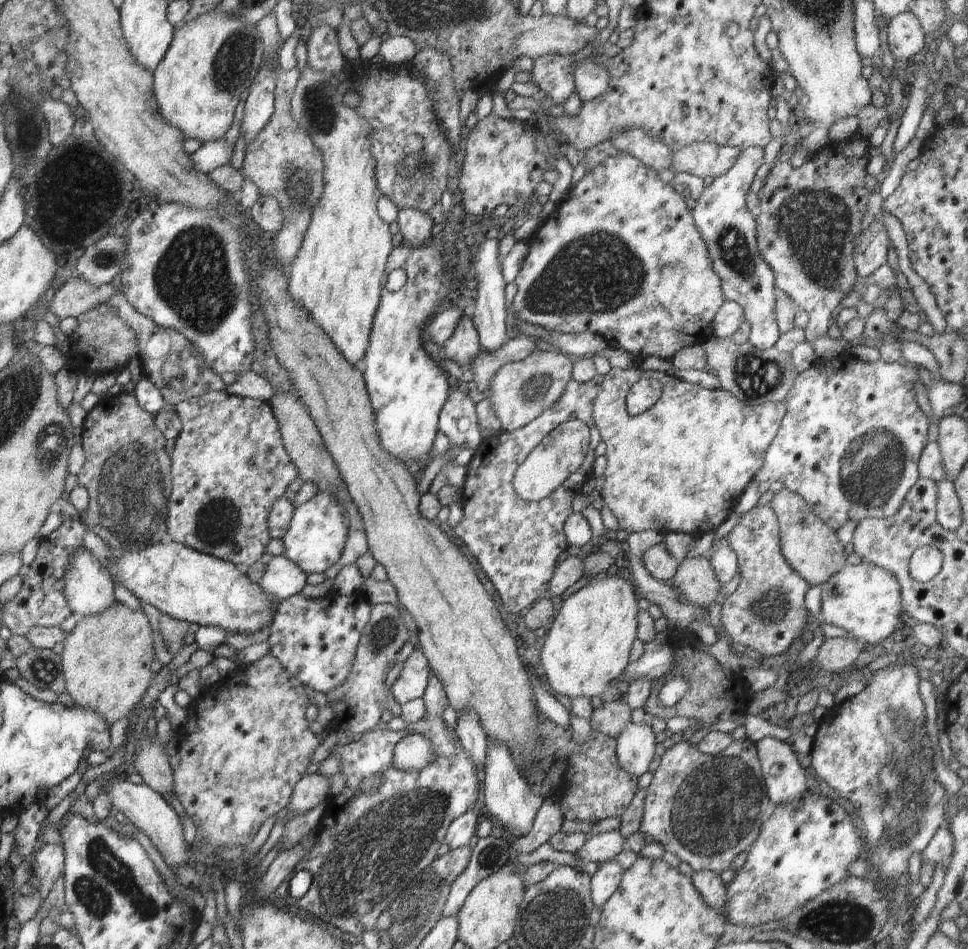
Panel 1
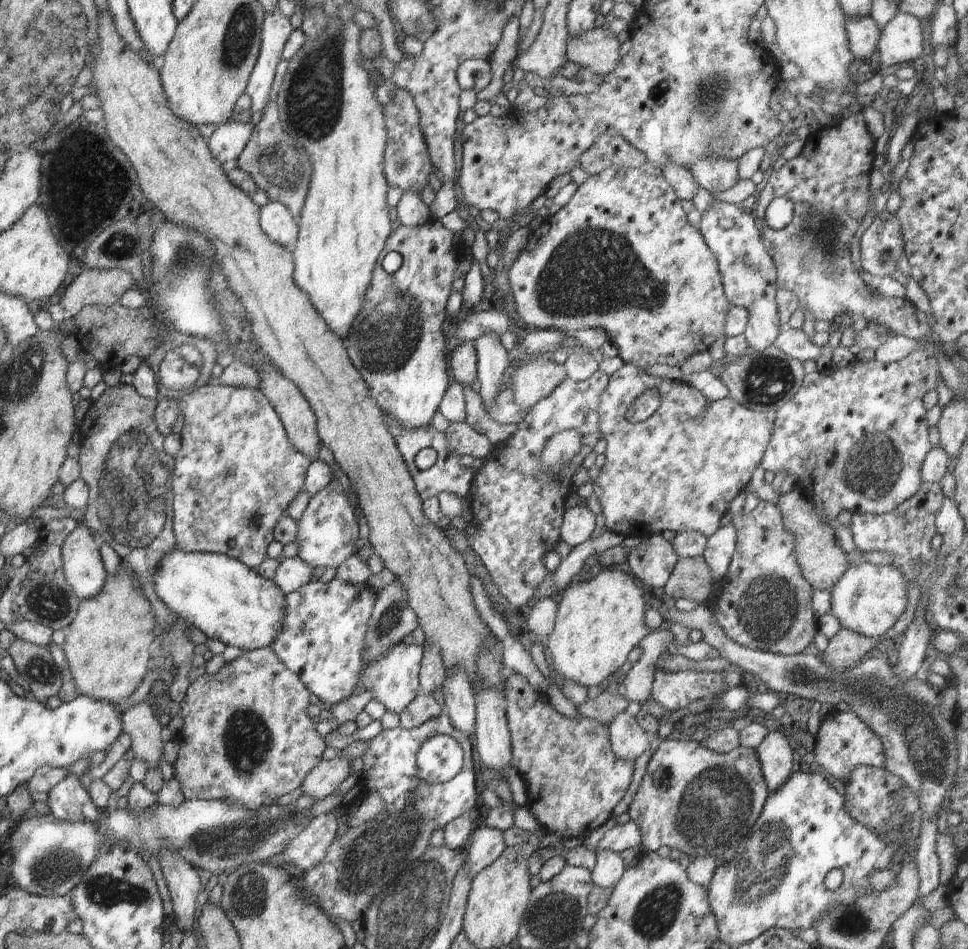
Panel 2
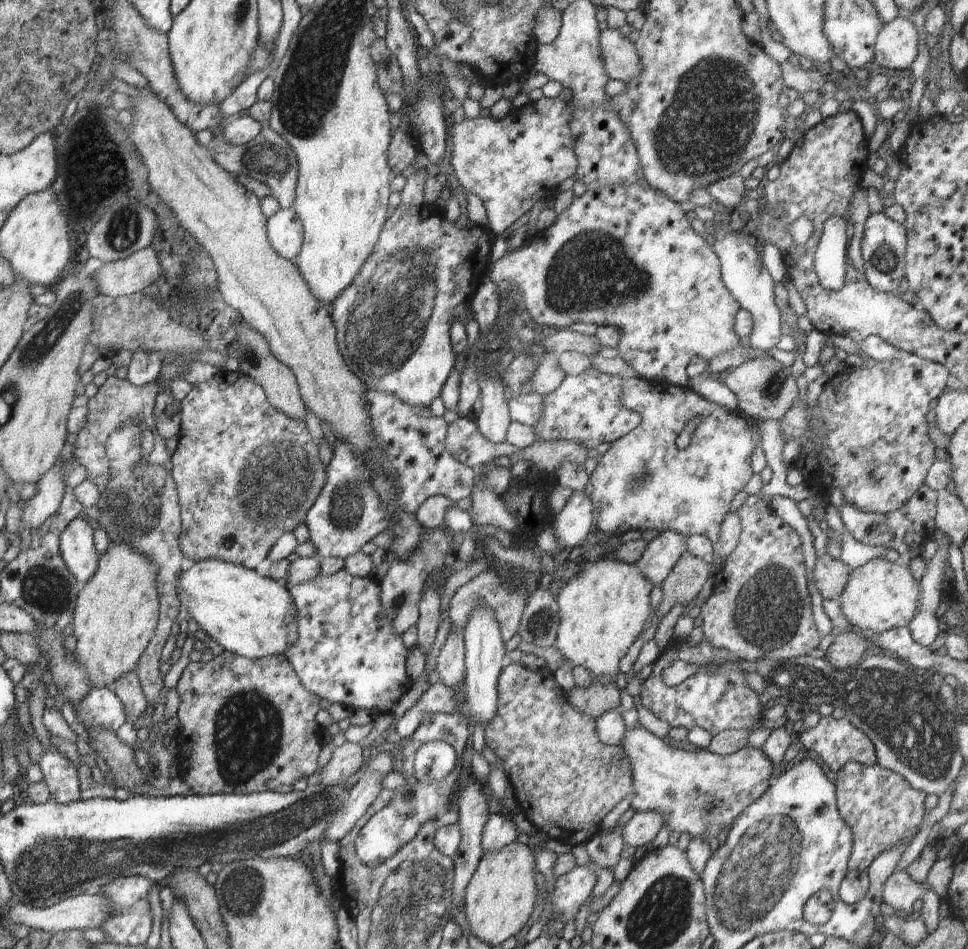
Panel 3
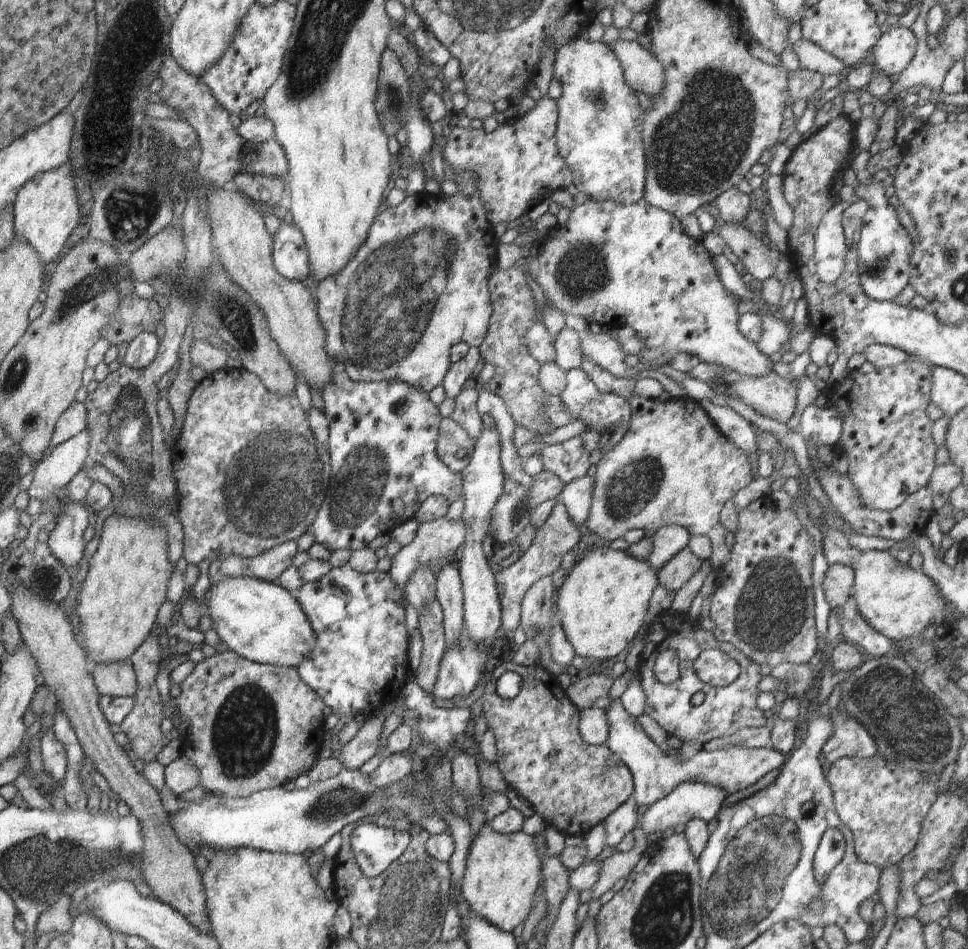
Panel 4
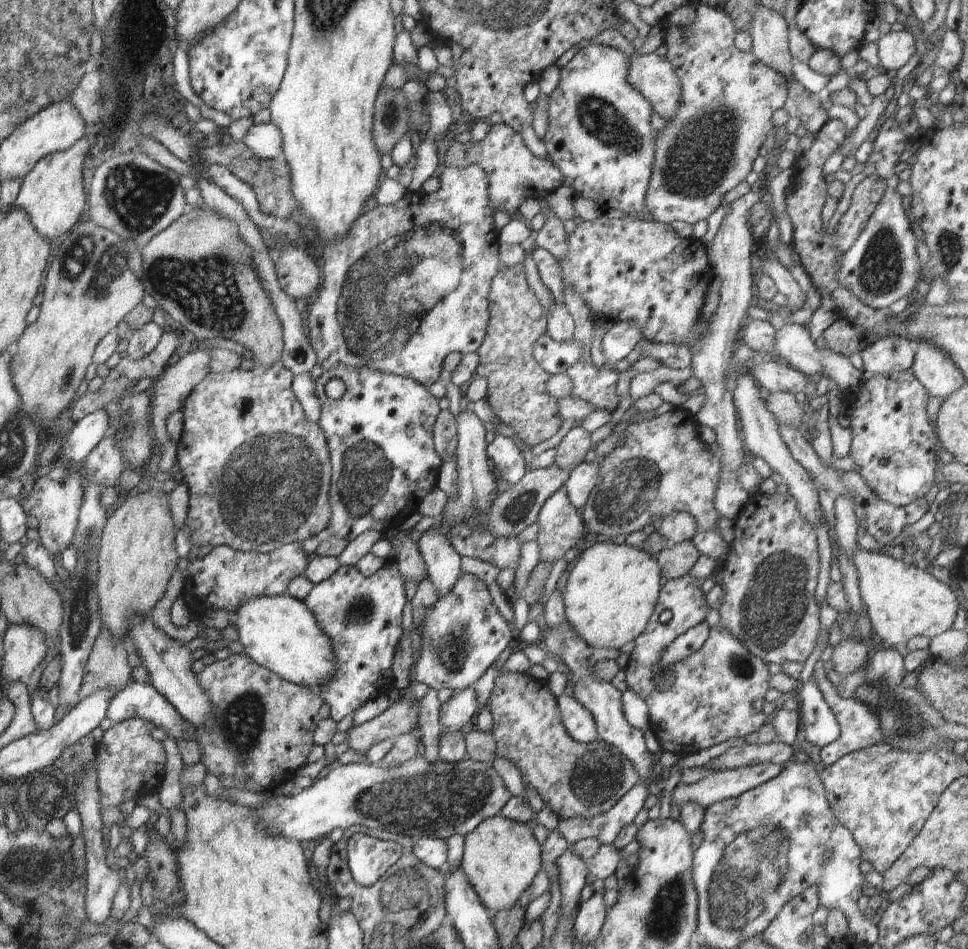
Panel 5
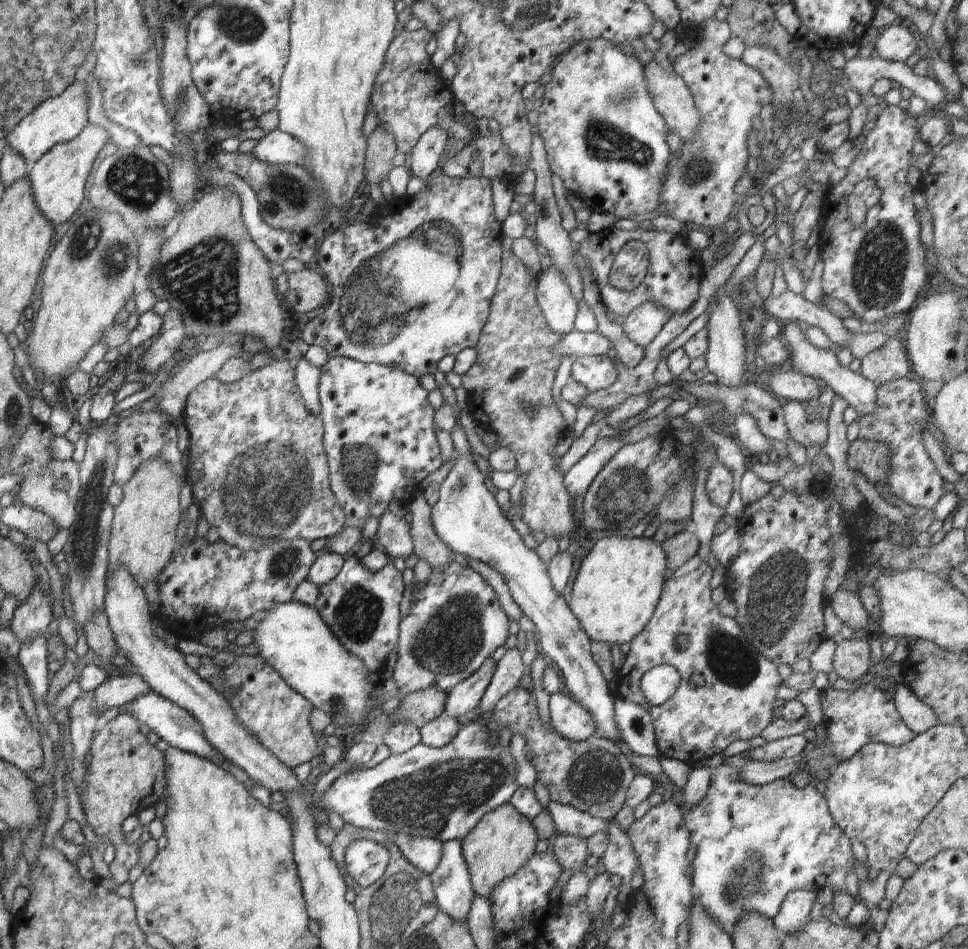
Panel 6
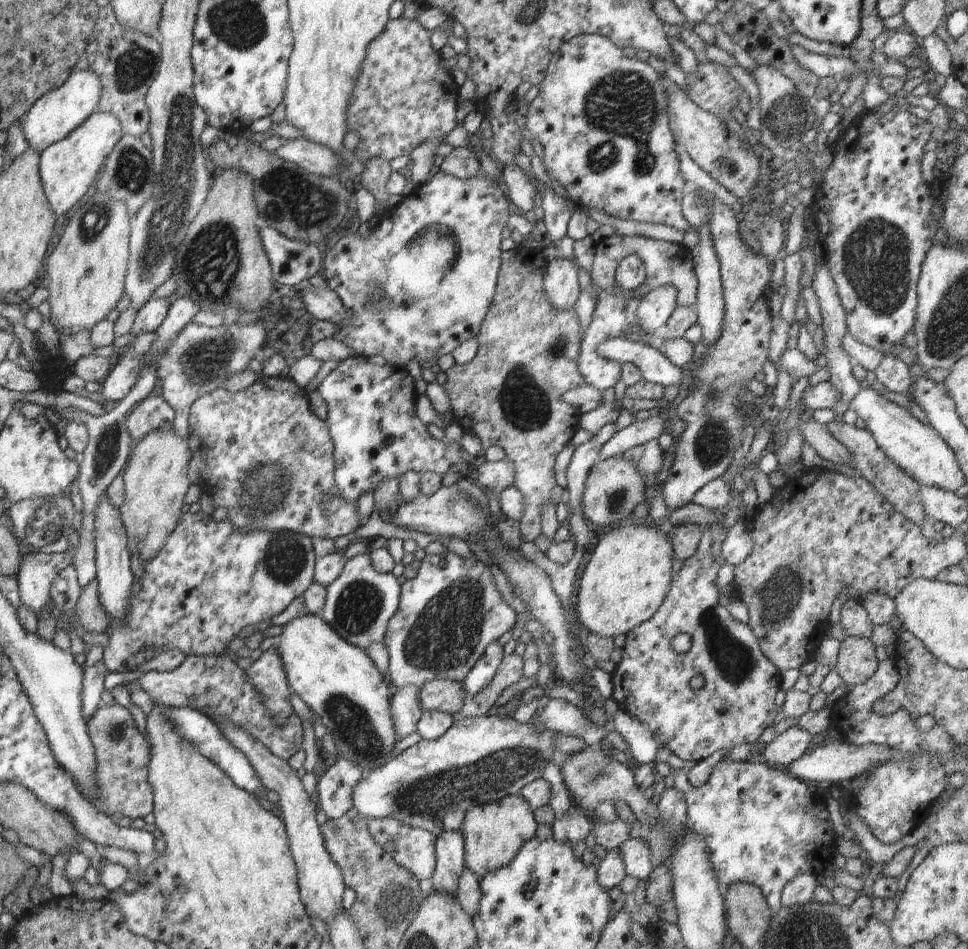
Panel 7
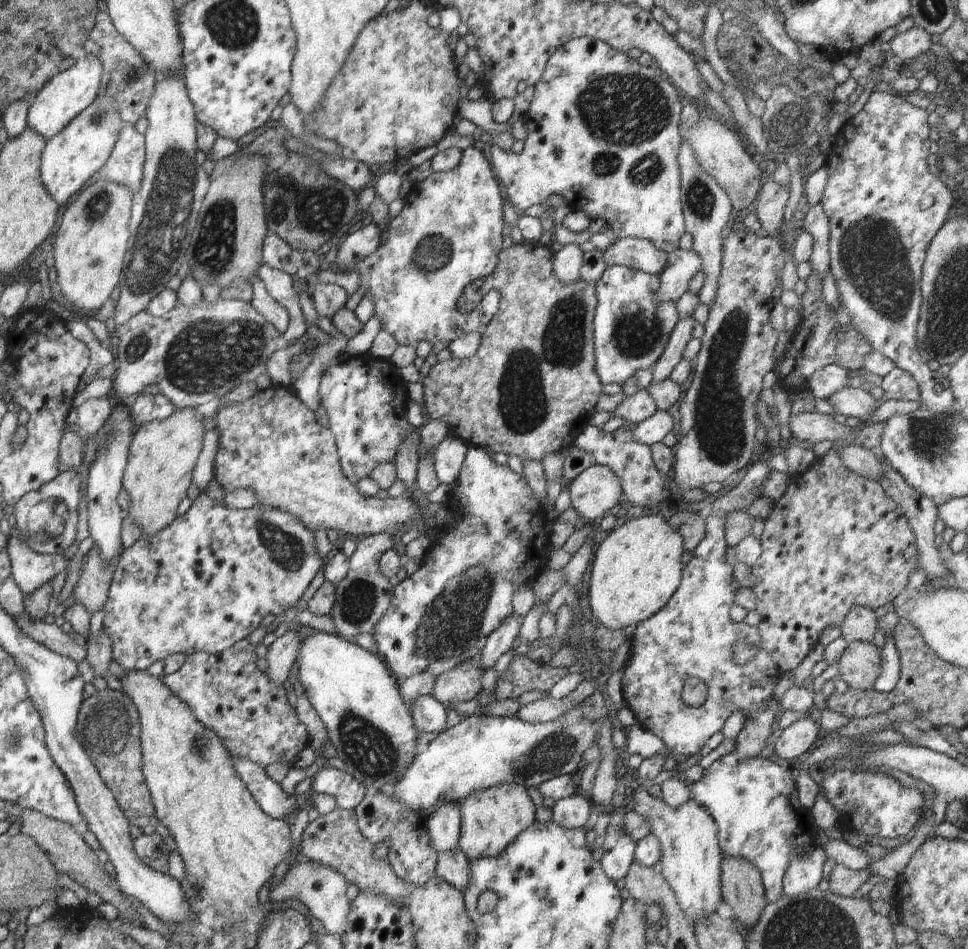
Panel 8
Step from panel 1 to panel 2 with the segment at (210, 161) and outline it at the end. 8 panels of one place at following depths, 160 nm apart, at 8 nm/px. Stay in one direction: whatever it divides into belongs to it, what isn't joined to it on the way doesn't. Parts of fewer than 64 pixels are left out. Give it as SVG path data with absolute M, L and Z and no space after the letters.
M228 120L218 125L207 140L212 156L215 156L220 164L224 164L228 160L237 160L248 144L253 128L254 125L250 121Z

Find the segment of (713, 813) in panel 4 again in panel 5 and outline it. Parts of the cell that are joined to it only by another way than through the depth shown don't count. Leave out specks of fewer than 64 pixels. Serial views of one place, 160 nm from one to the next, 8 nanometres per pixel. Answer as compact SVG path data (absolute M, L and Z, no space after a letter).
M760 764L758 766L746 766L746 768L736 768L734 770L718 771L716 774L710 774L695 783L684 783L680 780L674 787L671 795L672 806L677 806L681 811L684 804L688 802L694 802L698 804L700 808L706 810L710 808L712 804L722 802L722 800L728 800L742 796L744 792L748 792L765 784L768 780L772 780L780 774L782 766L778 764Z

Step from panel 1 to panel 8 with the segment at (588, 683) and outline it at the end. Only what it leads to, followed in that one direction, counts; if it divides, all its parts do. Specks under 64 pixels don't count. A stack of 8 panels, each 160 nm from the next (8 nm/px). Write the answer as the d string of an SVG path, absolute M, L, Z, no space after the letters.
M658 514L631 519L609 531L594 556L588 595L593 621L622 630L648 620L666 606L682 577L682 536Z

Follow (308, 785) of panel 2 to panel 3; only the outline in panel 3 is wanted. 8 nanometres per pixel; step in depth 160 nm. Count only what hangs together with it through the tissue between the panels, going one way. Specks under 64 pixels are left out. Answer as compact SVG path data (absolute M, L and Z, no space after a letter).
M346 741L334 748L332 756L320 773L322 785L342 785L346 779L360 770L363 765L363 746L359 743Z

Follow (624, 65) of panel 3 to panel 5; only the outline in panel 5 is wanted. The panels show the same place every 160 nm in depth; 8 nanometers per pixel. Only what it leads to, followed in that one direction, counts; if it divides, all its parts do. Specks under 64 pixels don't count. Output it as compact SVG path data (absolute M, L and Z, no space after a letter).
M654 53L630 54L626 60L628 84L646 98L653 112L664 120L672 120L678 112L682 88L670 62Z

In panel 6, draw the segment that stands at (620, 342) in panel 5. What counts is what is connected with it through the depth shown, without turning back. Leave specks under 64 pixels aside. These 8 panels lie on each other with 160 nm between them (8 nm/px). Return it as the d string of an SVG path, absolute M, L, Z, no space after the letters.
M646 302L628 314L621 328L630 342L646 348L658 337L668 320L668 314L662 306Z

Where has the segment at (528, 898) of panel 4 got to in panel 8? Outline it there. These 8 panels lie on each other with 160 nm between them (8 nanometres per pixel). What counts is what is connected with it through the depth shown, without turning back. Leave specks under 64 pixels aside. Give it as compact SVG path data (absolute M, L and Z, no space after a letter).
M498 784L492 788L478 790L472 792L470 796L466 796L459 804L459 812L461 816L461 832L459 838L459 850L466 856L468 860L478 860L478 858L494 858L500 852L506 850L506 846L510 842L522 834L526 828L530 828L536 821L535 803L529 798L527 789L520 784Z

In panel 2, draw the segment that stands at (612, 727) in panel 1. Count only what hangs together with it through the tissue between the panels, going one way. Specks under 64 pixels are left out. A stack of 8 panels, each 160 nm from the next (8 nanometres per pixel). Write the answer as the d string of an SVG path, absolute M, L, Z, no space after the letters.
M614 687L606 688L596 698L588 697L586 702L577 706L578 714L590 720L597 720L607 726L617 714L624 713L629 702L619 695Z

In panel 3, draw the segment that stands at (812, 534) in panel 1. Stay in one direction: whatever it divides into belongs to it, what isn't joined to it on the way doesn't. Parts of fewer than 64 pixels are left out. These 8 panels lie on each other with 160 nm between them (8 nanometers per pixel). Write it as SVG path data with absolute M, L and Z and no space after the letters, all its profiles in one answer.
M828 553L816 559L814 582L824 601L828 599L840 602L850 573L849 566L846 566L840 559L833 559Z

